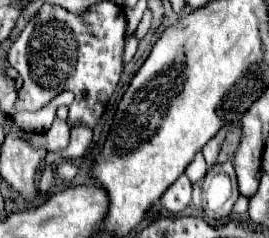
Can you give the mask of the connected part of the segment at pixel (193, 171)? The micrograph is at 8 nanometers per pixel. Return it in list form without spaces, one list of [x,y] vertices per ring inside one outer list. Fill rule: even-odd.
[[[196,154],[194,160],[186,168],[186,176],[188,176],[188,180],[192,180],[196,184],[202,180],[202,172],[206,172],[206,162],[204,162],[202,154]]]

